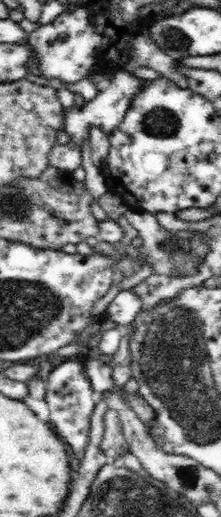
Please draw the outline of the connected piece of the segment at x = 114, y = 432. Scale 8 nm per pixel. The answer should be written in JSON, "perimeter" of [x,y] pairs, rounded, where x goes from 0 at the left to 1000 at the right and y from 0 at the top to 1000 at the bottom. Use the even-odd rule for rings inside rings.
{"perimeter":[[[489,789],[466,801],[466,820],[466,847],[448,868],[484,886],[534,890],[520,897],[543,899],[538,886],[597,876],[588,855],[557,839],[552,816],[525,805],[525,797]]]}

